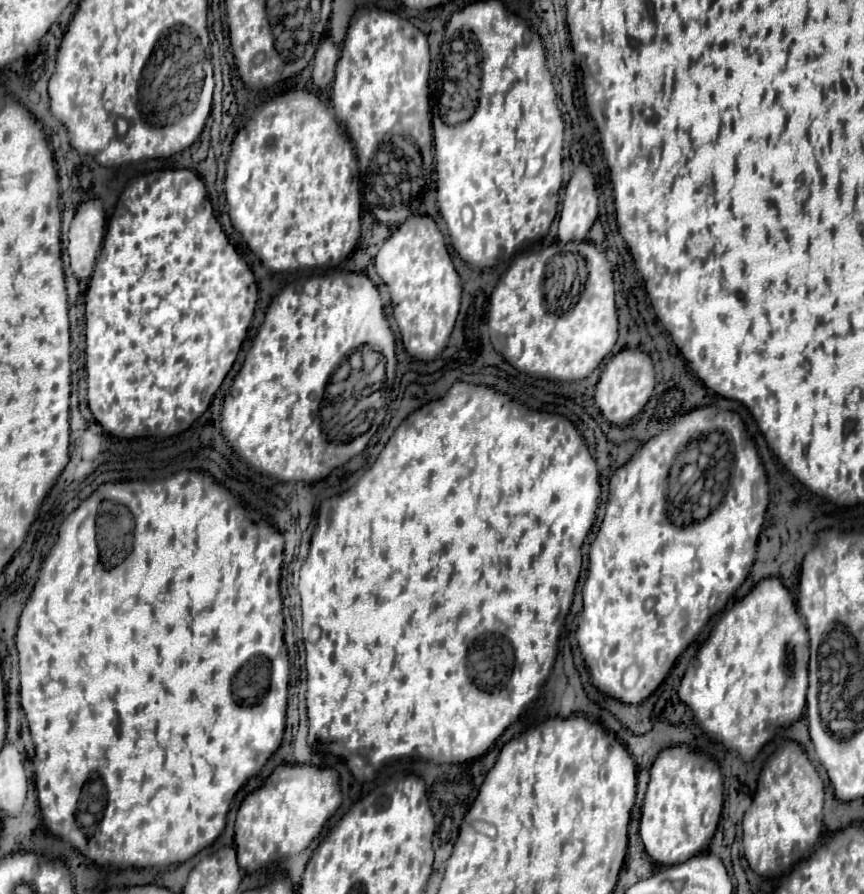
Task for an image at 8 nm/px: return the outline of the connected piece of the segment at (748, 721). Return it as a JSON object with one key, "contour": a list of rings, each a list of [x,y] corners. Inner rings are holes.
{"contour":[[[765,578],[719,618],[709,638],[699,648],[693,664],[687,668],[679,686],[679,698],[693,710],[693,716],[699,720],[709,738],[721,742],[729,750],[735,750],[745,762],[749,762],[759,754],[765,742],[773,738],[779,726],[793,724],[797,718],[801,718],[807,690],[807,662],[807,628],[803,618],[797,614],[793,596],[781,584],[781,580]]]}

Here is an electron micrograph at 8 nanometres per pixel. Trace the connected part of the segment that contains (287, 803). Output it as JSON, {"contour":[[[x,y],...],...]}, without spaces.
{"contour":[[[309,762],[295,766],[277,766],[263,786],[243,798],[237,810],[235,850],[239,866],[247,872],[255,872],[271,860],[303,852],[339,806],[339,774],[333,768],[319,768]]]}

